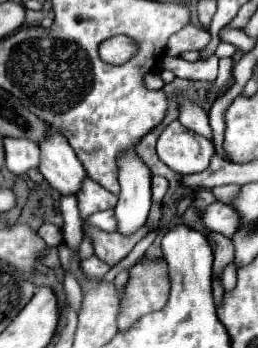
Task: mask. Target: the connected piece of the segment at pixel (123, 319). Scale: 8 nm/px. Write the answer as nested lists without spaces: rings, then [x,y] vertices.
[[[141,258],[129,270],[129,282],[117,316],[119,332],[125,332],[141,316],[161,310],[169,298],[169,274],[163,258]]]

